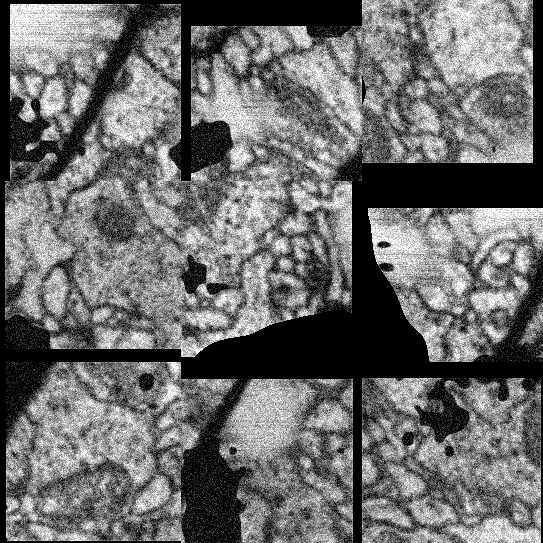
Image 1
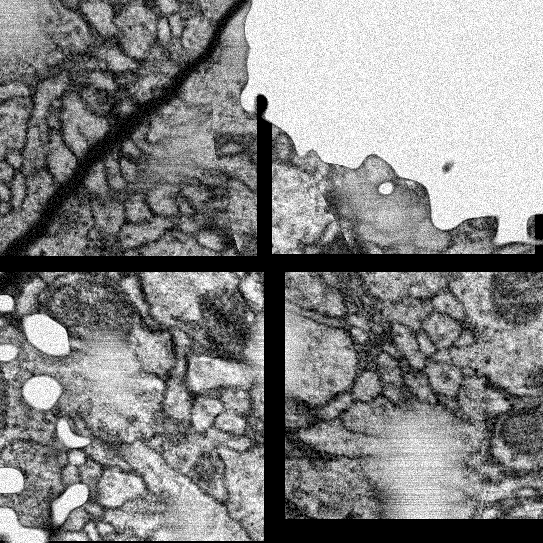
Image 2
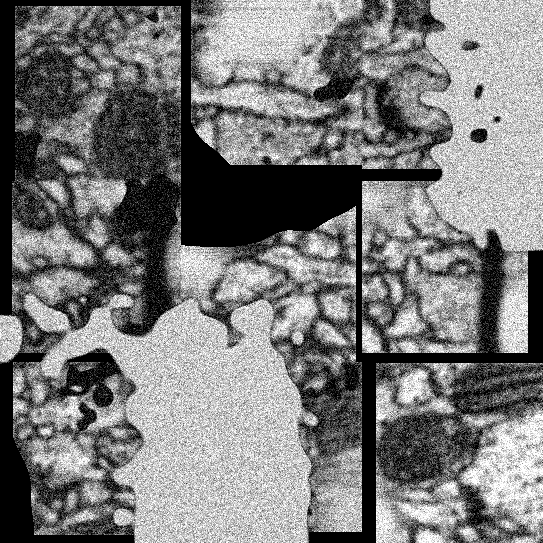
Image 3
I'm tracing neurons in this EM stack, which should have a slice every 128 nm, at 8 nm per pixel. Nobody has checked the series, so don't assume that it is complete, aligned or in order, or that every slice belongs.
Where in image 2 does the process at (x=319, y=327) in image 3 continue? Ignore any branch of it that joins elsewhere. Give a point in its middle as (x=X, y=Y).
(x=99, y=11)

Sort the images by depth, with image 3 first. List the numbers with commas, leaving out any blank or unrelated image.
3, 2, 1

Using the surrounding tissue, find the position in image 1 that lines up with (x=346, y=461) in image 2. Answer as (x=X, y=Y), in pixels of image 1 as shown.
(x=348, y=138)

